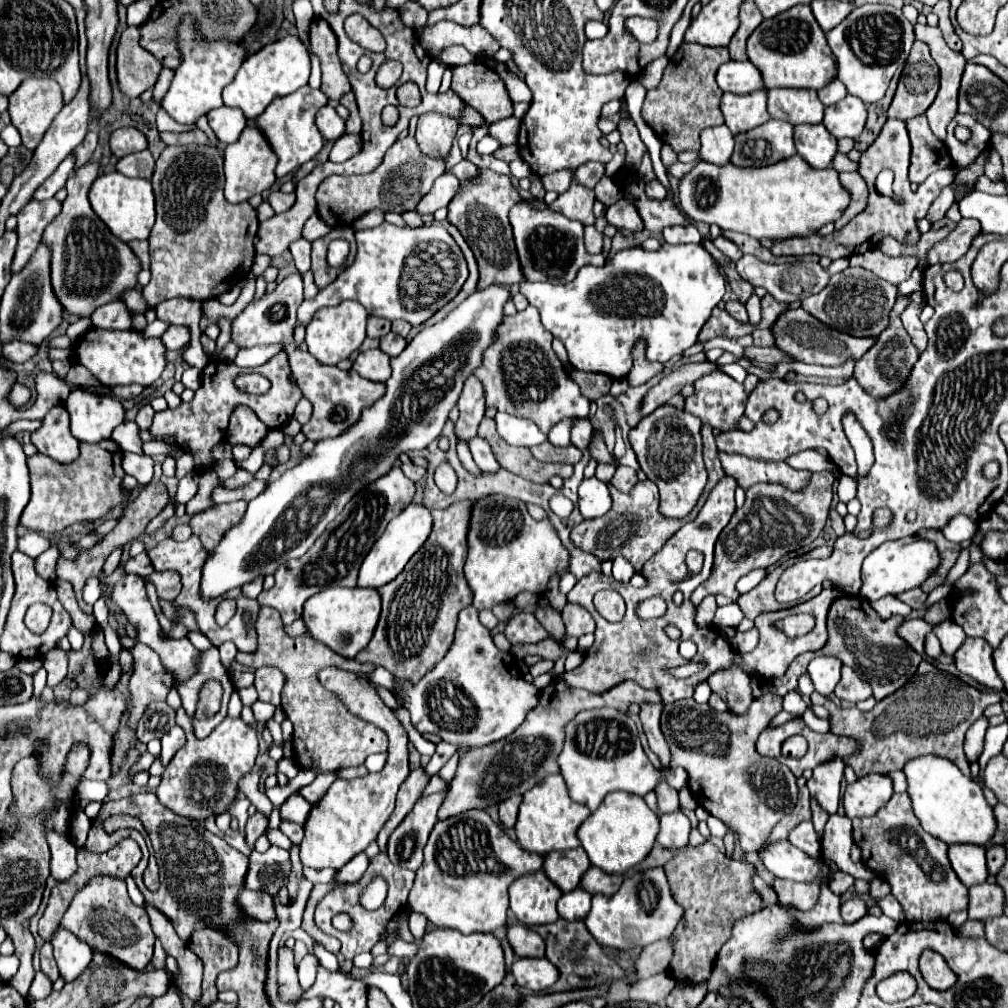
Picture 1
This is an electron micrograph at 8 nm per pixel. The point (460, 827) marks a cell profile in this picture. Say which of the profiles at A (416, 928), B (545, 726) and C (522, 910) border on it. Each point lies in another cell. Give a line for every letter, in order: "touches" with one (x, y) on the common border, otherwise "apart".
A: touches (422, 914)
B: touches (462, 812)
C: touches (513, 882)

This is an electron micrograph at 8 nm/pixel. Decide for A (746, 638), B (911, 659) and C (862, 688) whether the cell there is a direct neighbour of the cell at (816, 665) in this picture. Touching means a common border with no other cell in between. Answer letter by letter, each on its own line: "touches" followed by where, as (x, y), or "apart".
A: apart
B: touches (824, 655)
C: touches (839, 679)

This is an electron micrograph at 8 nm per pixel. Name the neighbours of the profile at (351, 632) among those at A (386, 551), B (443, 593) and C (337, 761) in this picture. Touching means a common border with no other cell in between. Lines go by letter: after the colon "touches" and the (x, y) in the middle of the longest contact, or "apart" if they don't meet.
A: touches (367, 587)
B: touches (375, 625)
C: touches (328, 647)

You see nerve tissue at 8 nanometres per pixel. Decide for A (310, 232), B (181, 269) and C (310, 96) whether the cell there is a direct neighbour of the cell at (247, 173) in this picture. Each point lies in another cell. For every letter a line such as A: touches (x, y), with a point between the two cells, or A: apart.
A: apart
B: touches (224, 182)
C: touches (270, 145)

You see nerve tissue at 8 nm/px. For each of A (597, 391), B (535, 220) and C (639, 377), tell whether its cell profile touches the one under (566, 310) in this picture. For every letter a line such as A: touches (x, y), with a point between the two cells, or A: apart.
A: touches (593, 371)
B: touches (569, 281)
C: touches (654, 361)

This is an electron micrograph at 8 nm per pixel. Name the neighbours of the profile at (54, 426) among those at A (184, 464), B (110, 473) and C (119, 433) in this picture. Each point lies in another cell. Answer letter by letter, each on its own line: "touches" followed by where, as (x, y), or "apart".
A: apart
B: touches (58, 460)
C: apart

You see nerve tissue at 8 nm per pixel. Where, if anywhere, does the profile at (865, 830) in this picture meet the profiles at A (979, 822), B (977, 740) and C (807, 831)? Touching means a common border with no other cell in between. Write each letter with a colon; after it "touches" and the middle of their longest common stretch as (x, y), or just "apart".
A: touches (921, 823)
B: apart
C: apart

